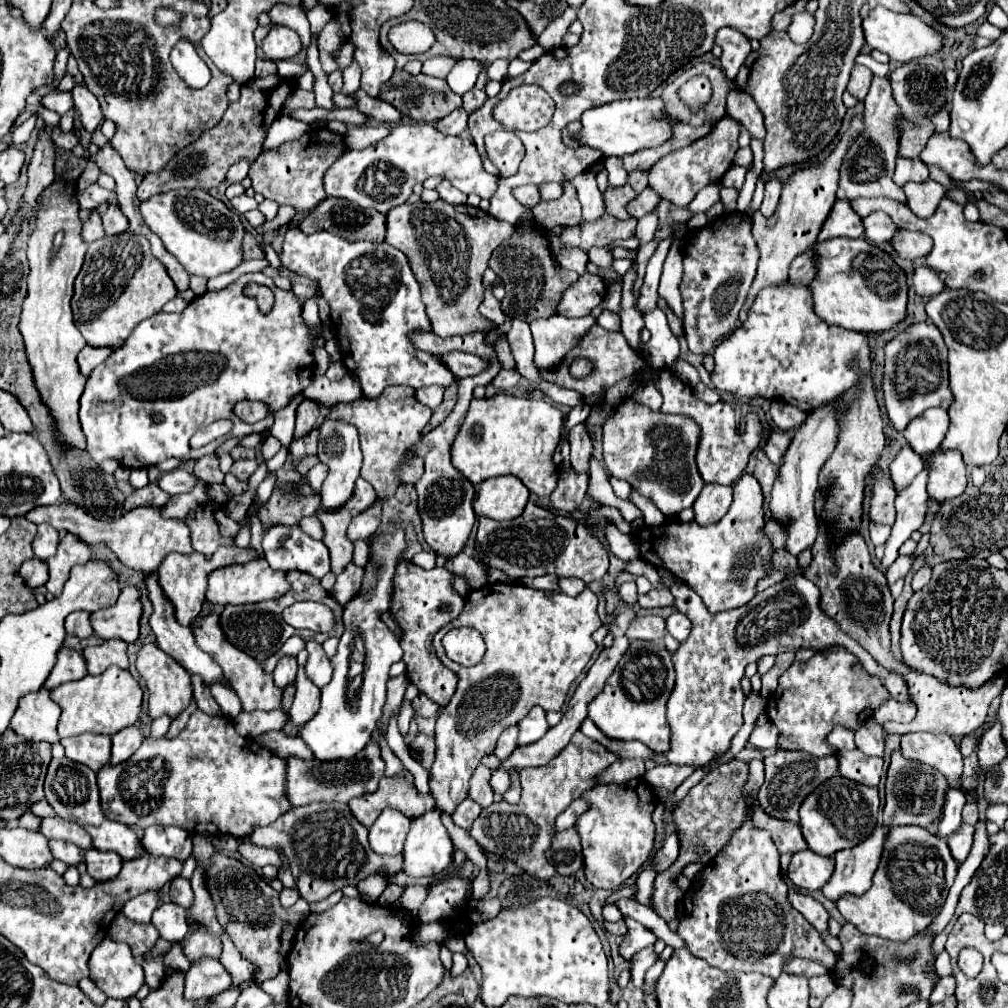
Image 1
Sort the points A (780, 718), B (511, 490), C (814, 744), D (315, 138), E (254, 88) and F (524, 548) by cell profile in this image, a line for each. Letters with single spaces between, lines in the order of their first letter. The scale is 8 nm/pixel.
A C
B
D
E
F

